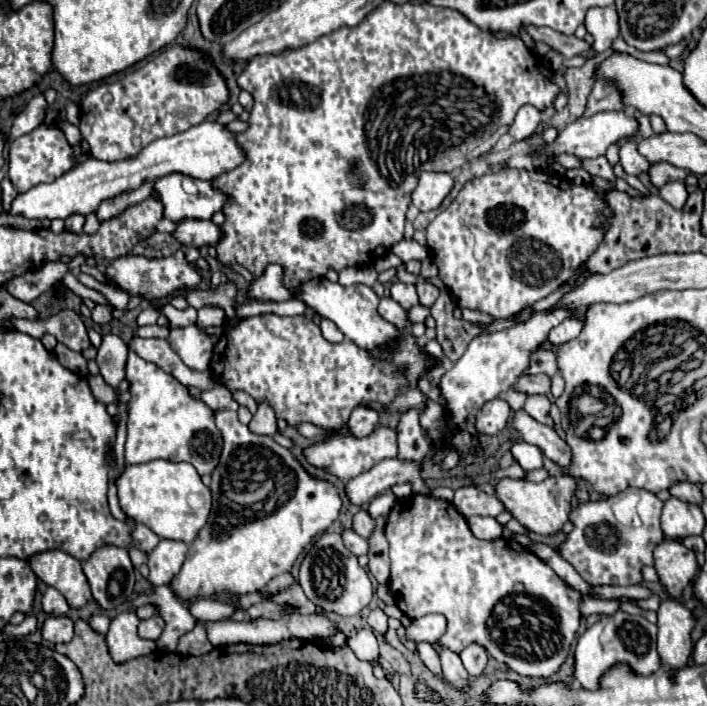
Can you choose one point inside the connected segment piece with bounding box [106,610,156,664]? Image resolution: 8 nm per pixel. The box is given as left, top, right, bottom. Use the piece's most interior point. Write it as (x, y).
(124, 644)

